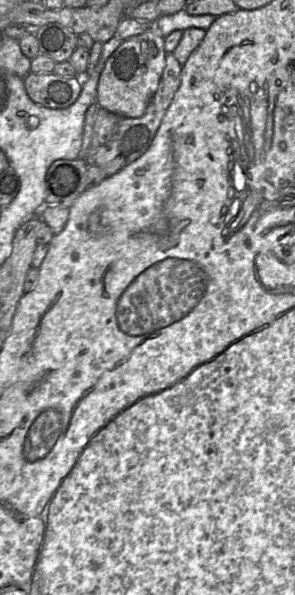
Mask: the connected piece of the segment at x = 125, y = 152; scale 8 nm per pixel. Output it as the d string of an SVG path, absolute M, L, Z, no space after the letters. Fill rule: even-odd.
M172 53L166 55L165 68L158 89L141 117L128 118L102 108L99 109L93 127L91 145L85 157L88 166L98 166L109 177L121 171L147 151L180 85L182 67Z

